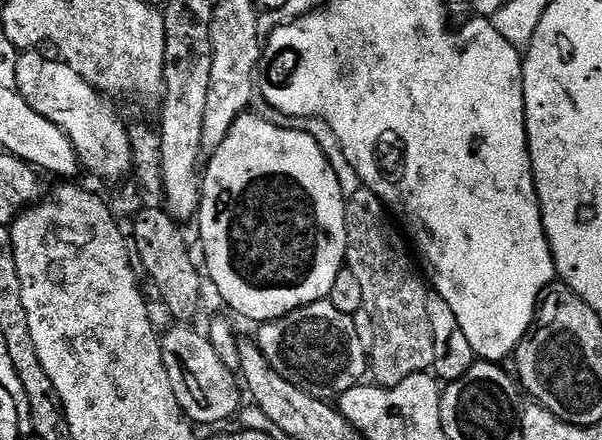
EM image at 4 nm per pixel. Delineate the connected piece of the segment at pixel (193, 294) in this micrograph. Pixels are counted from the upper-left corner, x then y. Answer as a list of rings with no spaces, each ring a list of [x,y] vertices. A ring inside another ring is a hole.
[[[149,206],[144,207],[140,212],[134,217],[133,223],[135,226],[133,228],[133,236],[131,232],[131,238],[133,238],[133,248],[137,257],[138,263],[143,264],[146,272],[149,274],[150,278],[155,282],[156,286],[159,288],[164,304],[167,306],[168,310],[179,320],[179,322],[191,322],[200,306],[201,306],[201,276],[199,270],[191,256],[189,246],[185,240],[184,234],[181,232],[180,223],[176,221],[171,215],[166,211],[164,207],[159,206],[159,208],[149,208]]]

